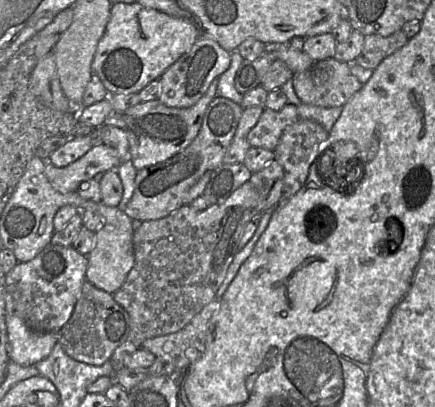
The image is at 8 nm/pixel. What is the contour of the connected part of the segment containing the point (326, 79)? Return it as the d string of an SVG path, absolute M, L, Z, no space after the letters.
M335 58L316 61L310 69L294 73L291 79L295 93L302 103L326 108L343 106L363 87L351 73L350 65Z

